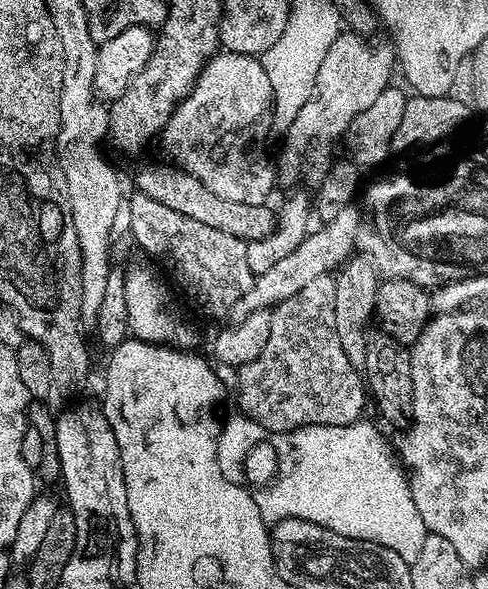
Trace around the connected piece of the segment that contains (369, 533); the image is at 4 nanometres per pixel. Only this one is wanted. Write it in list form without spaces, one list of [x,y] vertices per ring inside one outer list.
[[[360,421],[344,427],[330,427],[327,431],[323,431],[323,427],[319,427],[319,431],[300,430],[299,435],[283,435],[277,446],[279,456],[283,458],[283,475],[279,475],[279,483],[273,490],[259,495],[257,504],[268,524],[274,525],[282,519],[313,521],[338,535],[378,543],[381,547],[393,547],[408,565],[417,561],[429,532],[425,521],[421,521],[421,513],[417,513],[408,476],[402,475],[404,472],[393,455],[391,460],[387,443],[373,424]]]

